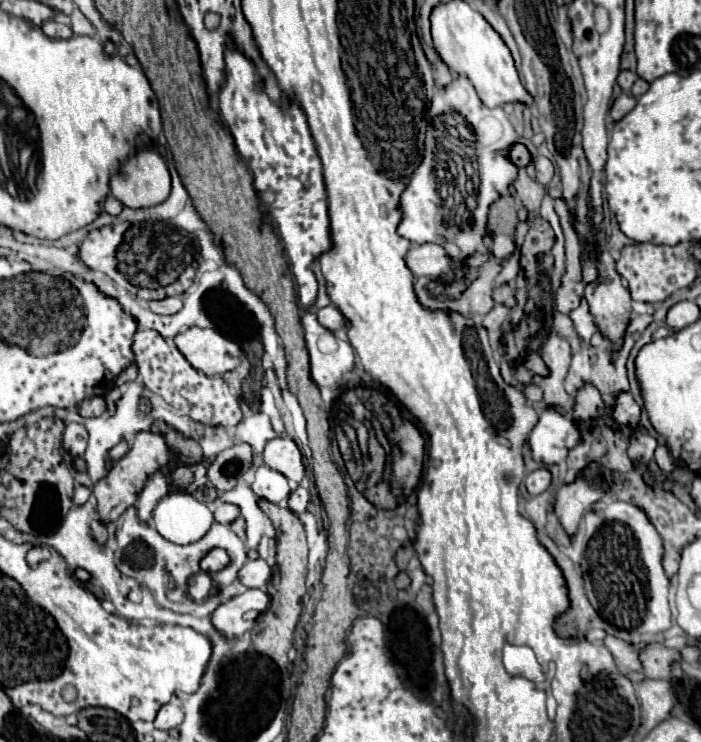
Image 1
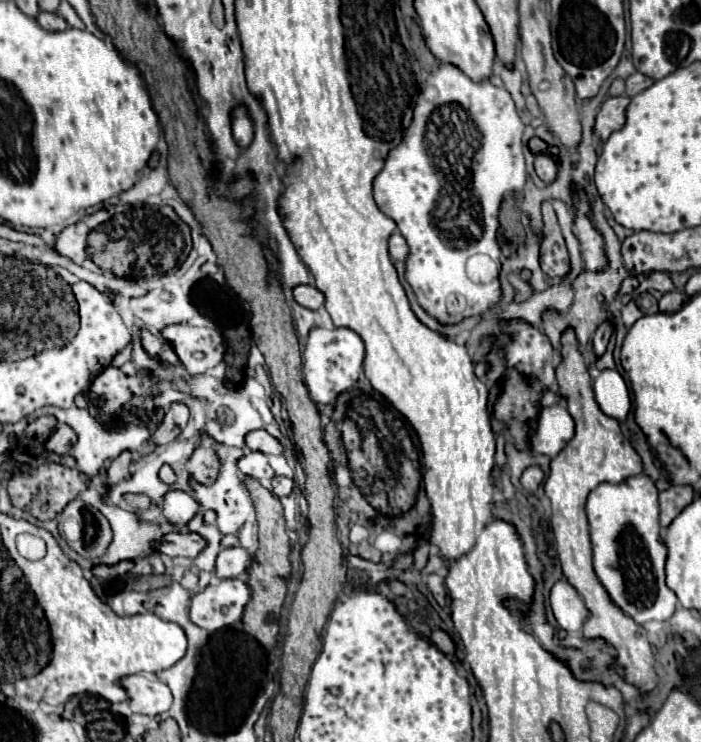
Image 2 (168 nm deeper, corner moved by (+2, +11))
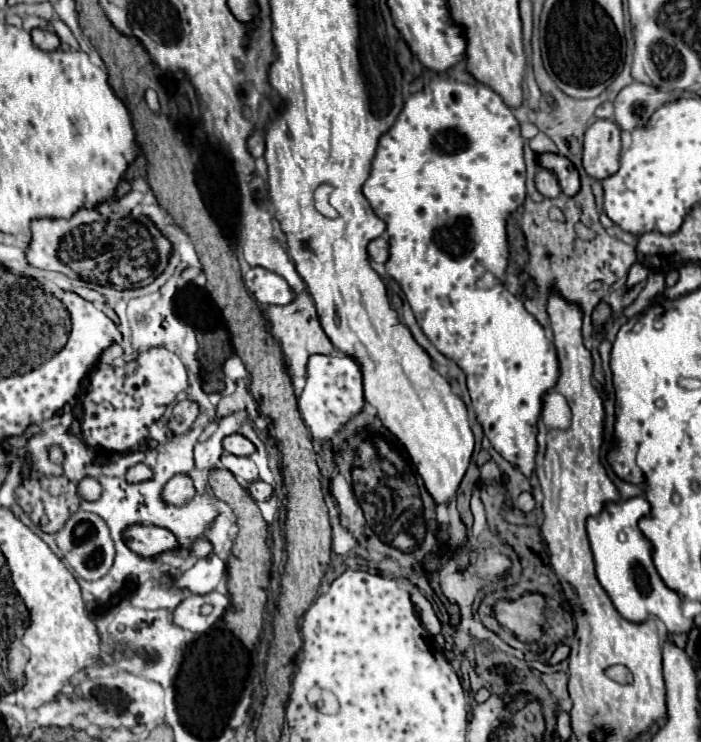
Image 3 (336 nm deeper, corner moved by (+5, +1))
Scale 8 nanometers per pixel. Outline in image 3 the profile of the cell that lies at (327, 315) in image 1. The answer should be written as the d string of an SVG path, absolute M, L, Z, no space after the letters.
M252 267L244 279L250 295L260 305L286 305L296 295L280 275L262 267Z

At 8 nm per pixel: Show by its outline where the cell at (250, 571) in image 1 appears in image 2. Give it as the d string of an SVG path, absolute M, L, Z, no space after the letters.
M241 547L221 549L215 559L215 577L219 579L243 577L247 573L249 561L251 561L251 555Z

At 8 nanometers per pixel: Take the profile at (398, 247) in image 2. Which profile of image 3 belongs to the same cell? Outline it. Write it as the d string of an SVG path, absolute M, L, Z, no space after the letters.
M378 237L374 239L370 245L368 245L368 253L372 257L372 261L376 263L386 263L388 257L390 257L390 251L388 251L388 239L386 237Z

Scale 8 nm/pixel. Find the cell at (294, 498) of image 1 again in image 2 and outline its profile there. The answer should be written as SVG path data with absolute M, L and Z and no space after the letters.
M273 477L273 479L271 479L271 487L273 487L273 495L285 497L285 495L289 495L291 489L293 489L293 479L287 479L287 477Z

